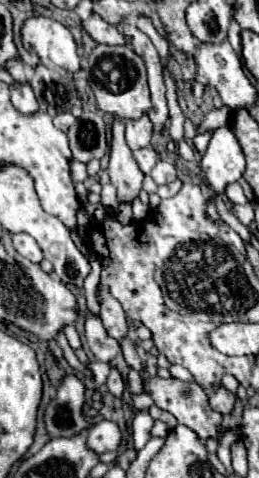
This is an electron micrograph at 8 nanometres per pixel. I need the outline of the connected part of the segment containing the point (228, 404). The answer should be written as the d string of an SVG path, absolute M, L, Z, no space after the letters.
M220 387L212 397L210 397L210 407L214 407L214 411L222 413L222 415L230 415L232 413L232 407L234 407L234 401L236 401L236 395L230 393L228 389Z

